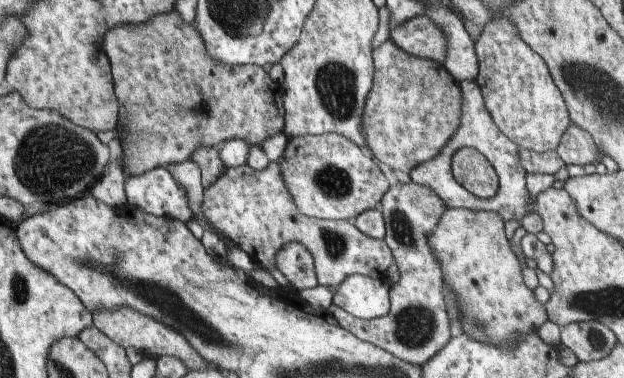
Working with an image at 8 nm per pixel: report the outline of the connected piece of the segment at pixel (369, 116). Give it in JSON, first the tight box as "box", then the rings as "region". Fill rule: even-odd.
{"box":[360,38,462,173],"region":[[[390,38],[378,47],[372,48],[370,54],[374,69],[372,86],[366,94],[362,116],[360,116],[362,134],[366,140],[365,148],[375,162],[385,164],[392,171],[401,170],[409,173],[417,164],[434,158],[456,132],[460,122],[460,106],[462,106],[460,87],[447,70],[434,60],[406,54],[390,41]]]}

